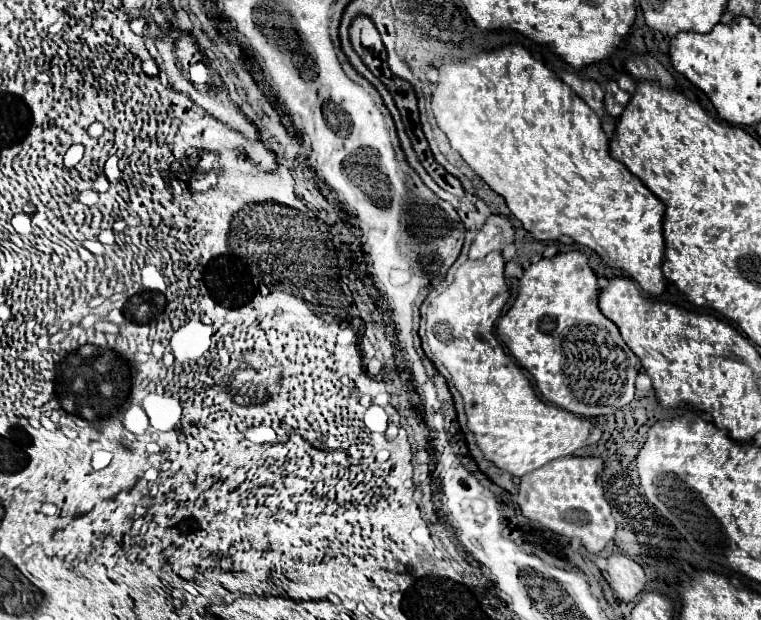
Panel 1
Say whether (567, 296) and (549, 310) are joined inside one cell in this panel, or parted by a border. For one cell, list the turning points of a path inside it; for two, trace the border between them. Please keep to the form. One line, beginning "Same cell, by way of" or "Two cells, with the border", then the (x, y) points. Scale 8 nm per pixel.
Same cell, by way of (560, 306)

